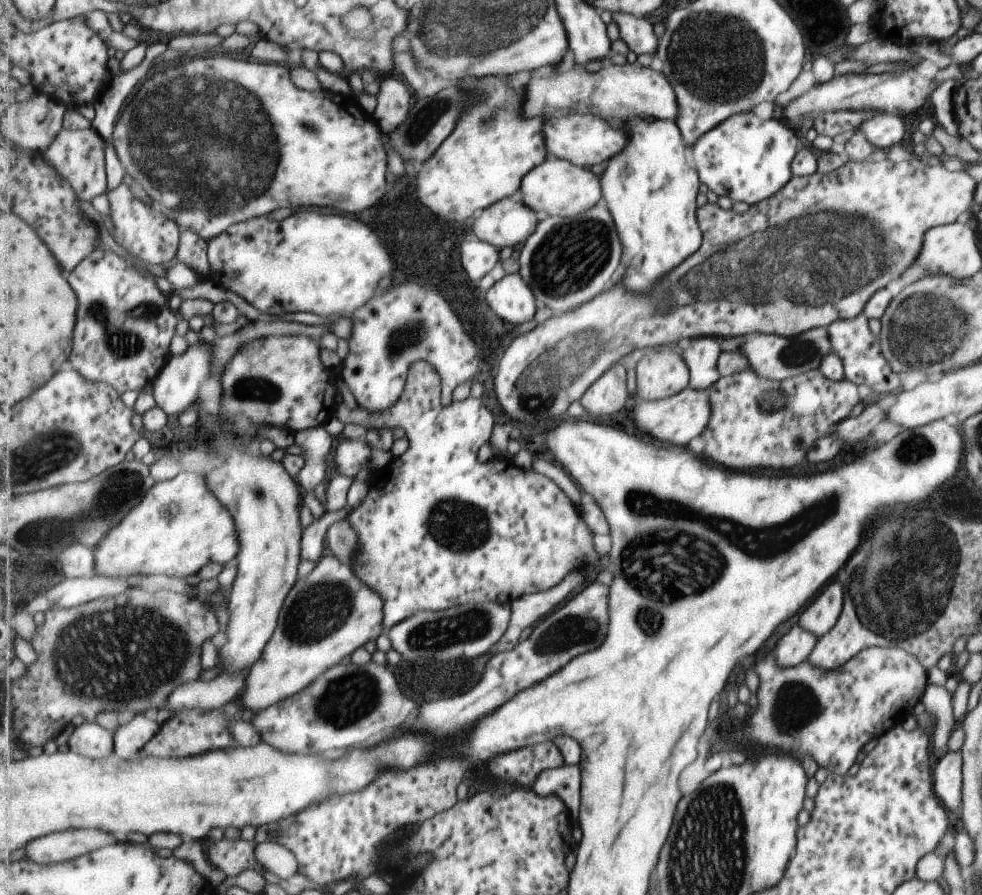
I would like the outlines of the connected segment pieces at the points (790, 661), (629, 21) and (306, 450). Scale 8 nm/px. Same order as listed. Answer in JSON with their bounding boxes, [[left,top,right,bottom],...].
[[775,624,815,668],[612,12,661,56],[295,426,337,493]]

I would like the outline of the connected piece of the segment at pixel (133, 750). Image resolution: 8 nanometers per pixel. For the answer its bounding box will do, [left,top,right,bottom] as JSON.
[114,714,160,760]

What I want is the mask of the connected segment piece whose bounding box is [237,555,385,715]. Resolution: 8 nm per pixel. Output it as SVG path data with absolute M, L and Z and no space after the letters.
M335 555L323 557L309 576L299 577L293 592L287 596L279 615L279 628L275 630L273 640L267 644L257 664L250 668L244 694L237 698L241 706L253 715L305 690L330 668L337 666L343 658L350 658L369 640L377 640L385 632L383 616L383 597L357 578L353 566L345 564Z

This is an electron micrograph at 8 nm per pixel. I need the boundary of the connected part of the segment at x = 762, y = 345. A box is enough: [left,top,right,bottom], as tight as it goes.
[738,328,831,381]

